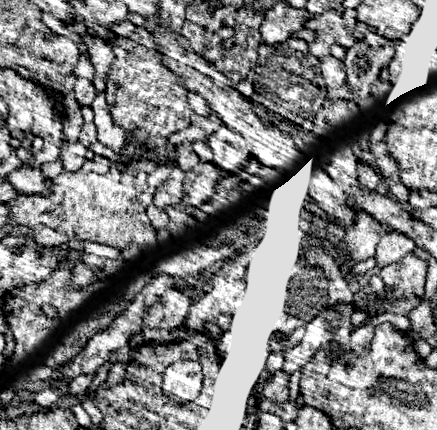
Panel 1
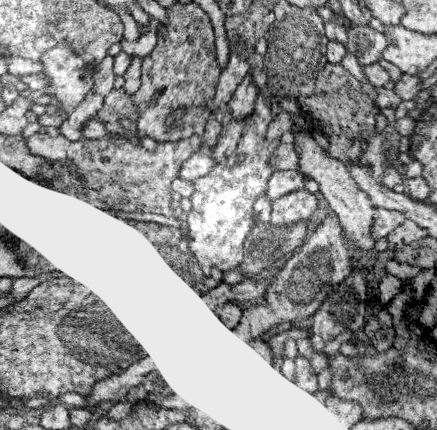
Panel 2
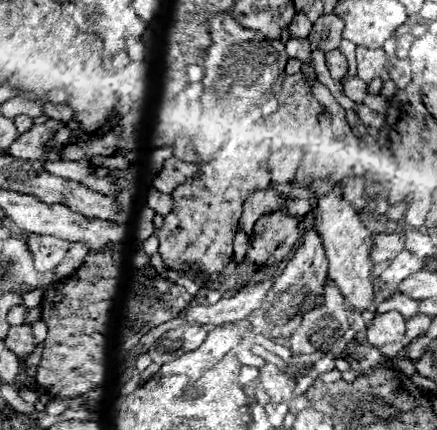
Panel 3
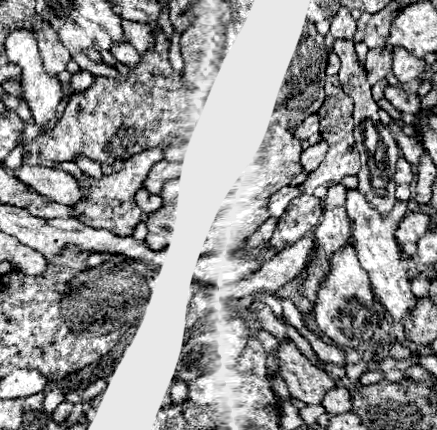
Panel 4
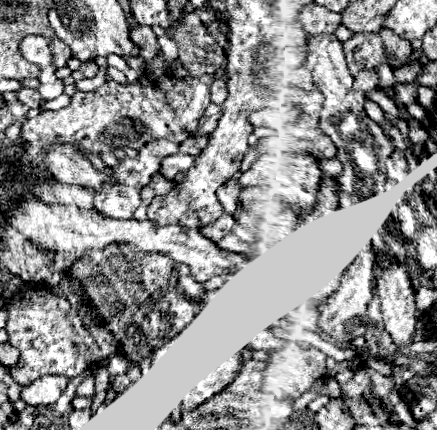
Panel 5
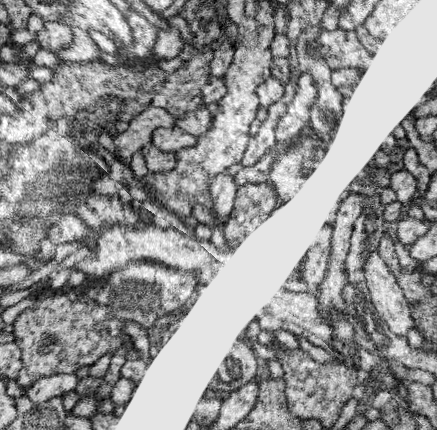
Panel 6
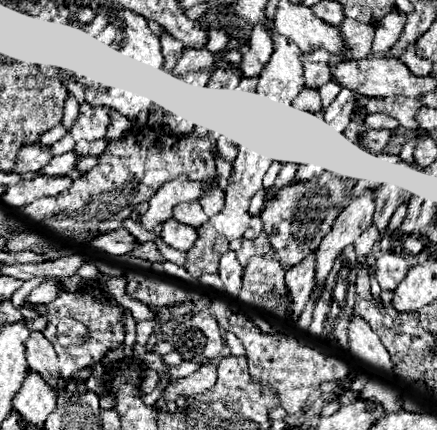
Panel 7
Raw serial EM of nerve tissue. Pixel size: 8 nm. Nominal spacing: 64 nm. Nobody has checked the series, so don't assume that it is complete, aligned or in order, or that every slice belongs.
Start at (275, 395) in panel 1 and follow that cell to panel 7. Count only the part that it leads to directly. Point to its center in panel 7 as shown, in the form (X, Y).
(274, 359)

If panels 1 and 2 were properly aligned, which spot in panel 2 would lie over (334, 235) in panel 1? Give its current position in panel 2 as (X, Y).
(344, 228)

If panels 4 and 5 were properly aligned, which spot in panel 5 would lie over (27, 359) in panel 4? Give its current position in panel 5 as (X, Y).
(44, 367)

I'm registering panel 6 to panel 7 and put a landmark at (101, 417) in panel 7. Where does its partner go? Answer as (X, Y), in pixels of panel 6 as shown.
(68, 427)

